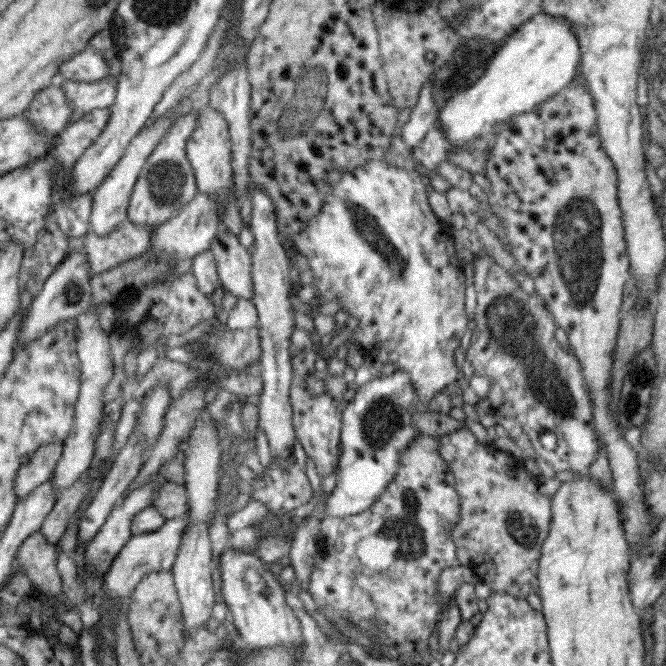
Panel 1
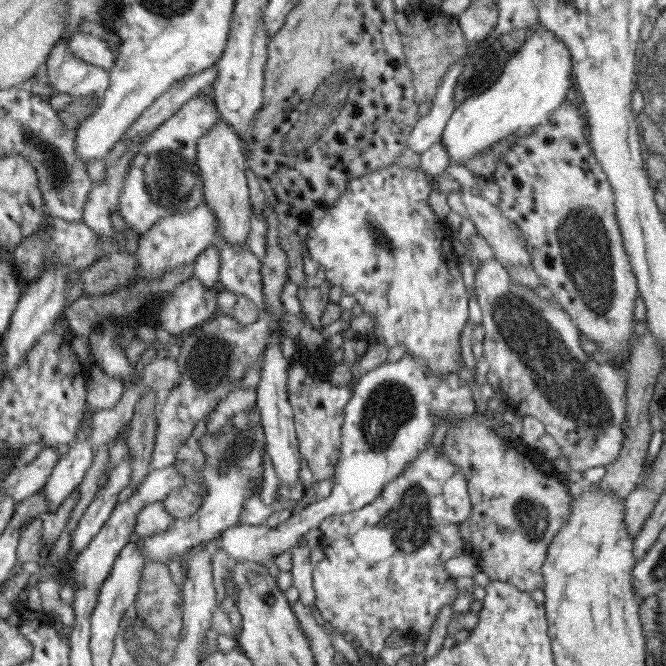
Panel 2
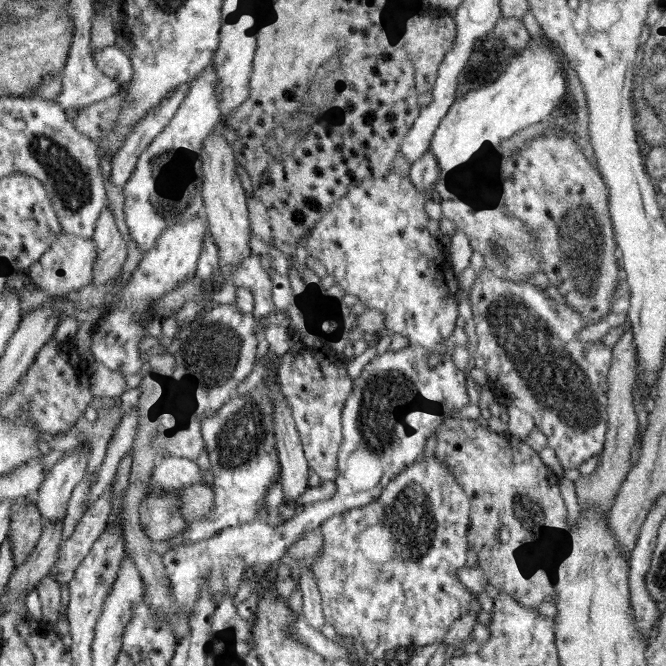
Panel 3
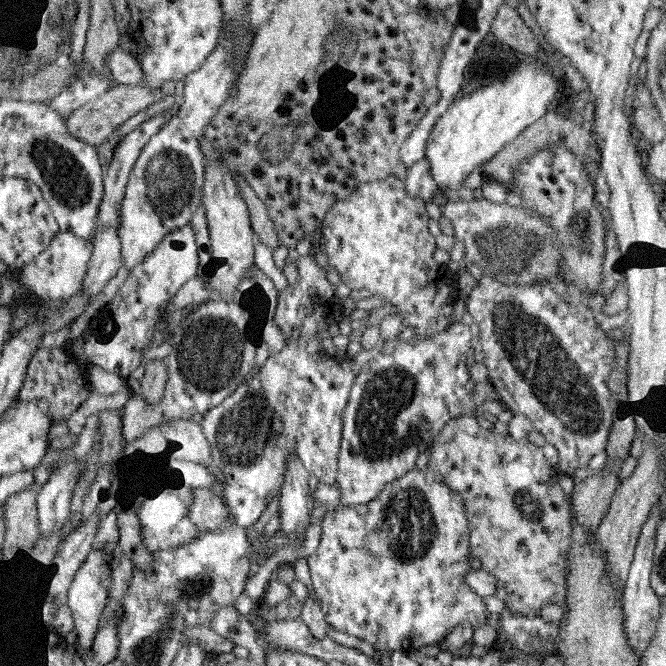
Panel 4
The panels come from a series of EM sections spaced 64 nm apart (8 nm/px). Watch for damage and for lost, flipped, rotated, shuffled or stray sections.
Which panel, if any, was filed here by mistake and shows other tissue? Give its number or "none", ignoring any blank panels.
none

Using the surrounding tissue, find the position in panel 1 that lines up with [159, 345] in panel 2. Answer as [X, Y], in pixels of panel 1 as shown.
[159, 346]

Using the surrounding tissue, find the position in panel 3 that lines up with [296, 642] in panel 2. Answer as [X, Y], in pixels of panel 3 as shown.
[303, 644]

